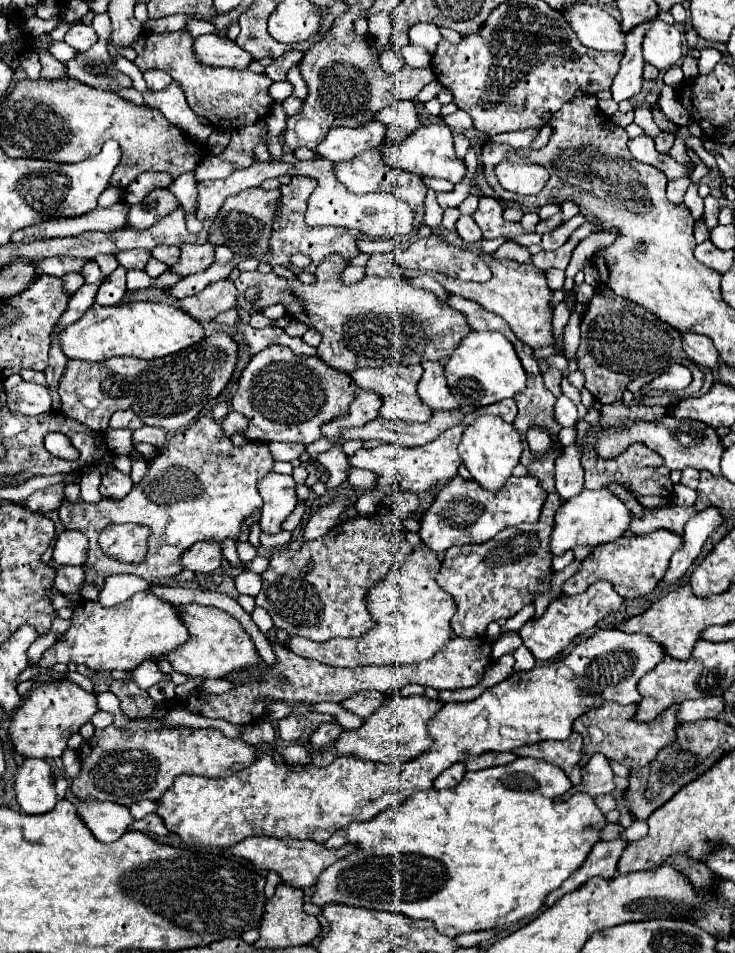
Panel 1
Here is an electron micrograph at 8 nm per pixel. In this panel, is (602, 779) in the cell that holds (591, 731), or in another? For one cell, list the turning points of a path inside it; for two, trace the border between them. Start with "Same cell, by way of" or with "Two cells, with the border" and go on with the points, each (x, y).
Two cells, with the border (581, 764), (586, 764), (591, 759), (591, 756), (594, 756), (598, 753), (603, 754), (603, 756), (606, 756), (607, 760), (610, 761)

